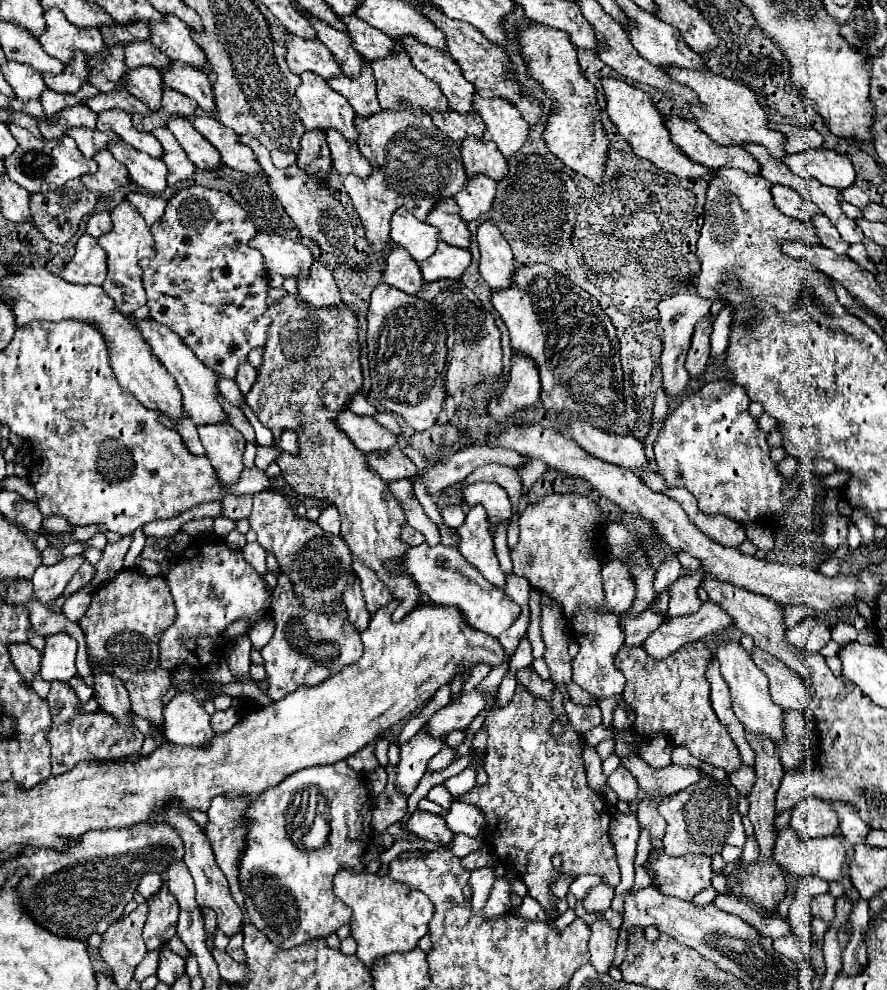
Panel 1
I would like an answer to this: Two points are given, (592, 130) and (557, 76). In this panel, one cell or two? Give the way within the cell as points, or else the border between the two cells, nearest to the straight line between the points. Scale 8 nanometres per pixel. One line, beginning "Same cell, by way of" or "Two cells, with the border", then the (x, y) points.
Same cell, by way of (579, 115), (571, 111)

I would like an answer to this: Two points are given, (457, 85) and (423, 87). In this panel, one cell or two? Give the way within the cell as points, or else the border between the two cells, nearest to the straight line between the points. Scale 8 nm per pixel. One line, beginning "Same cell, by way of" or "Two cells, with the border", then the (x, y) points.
Two cells, with the border (402, 41), (412, 64), (425, 77), (430, 78), (432, 82), (435, 82), (440, 87), (451, 109)

